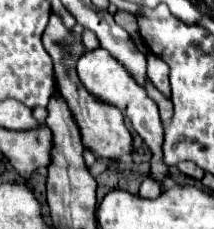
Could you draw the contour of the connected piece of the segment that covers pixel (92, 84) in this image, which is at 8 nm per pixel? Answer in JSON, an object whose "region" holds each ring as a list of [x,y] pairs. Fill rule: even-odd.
{"region":[[[98,47],[94,51],[86,51],[80,61],[78,61],[78,77],[84,83],[84,87],[88,91],[92,91],[92,95],[104,103],[112,103],[114,107],[118,107],[132,123],[132,127],[136,129],[136,133],[144,139],[144,143],[150,147],[152,151],[152,165],[150,165],[150,173],[148,177],[160,183],[160,189],[166,191],[166,181],[172,177],[168,165],[162,159],[162,141],[164,141],[164,127],[160,123],[158,117],[158,105],[146,95],[146,91],[132,81],[132,75],[126,67],[122,67],[106,49]]]}

